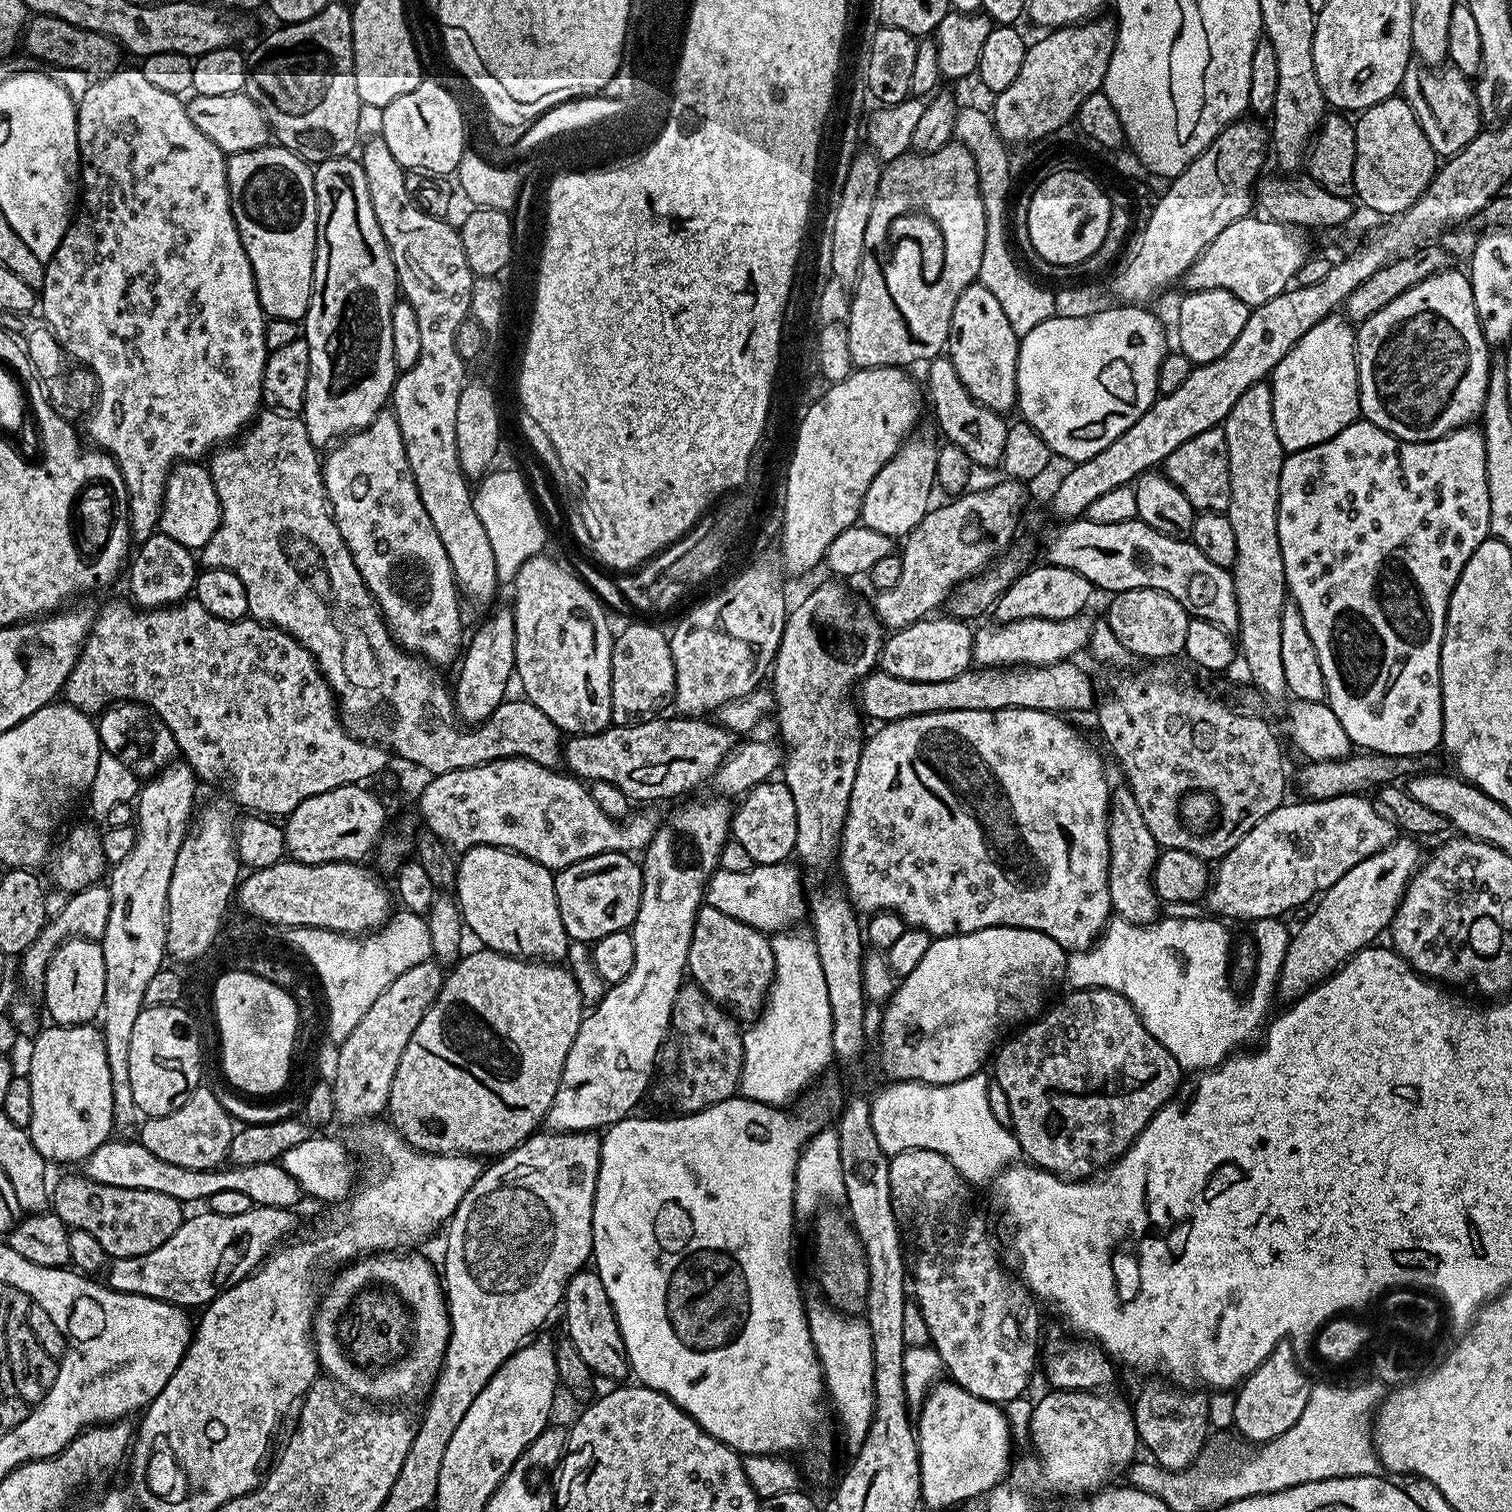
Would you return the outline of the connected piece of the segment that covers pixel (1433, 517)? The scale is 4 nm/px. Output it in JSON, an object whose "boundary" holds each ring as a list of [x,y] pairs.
{"boundary":[[[1357,418],[1353,424],[1346,426],[1334,438],[1322,442],[1318,446],[1310,446],[1306,450],[1298,450],[1285,455],[1282,474],[1280,475],[1280,497],[1278,498],[1278,542],[1282,546],[1282,566],[1286,570],[1286,582],[1288,583],[1287,595],[1291,603],[1298,606],[1302,614],[1302,622],[1306,622],[1306,631],[1310,633],[1310,642],[1314,642],[1314,650],[1318,654],[1318,662],[1322,666],[1322,678],[1326,678],[1326,690],[1328,695],[1326,702],[1338,714],[1338,722],[1342,722],[1342,730],[1352,739],[1357,749],[1368,754],[1379,754],[1382,756],[1428,756],[1435,748],[1441,747],[1444,739],[1444,711],[1442,710],[1442,686],[1440,685],[1440,655],[1442,654],[1442,638],[1446,626],[1446,610],[1450,602],[1452,591],[1459,580],[1459,576],[1466,566],[1467,560],[1474,550],[1478,549],[1480,543],[1490,536],[1490,490],[1486,478],[1486,446],[1484,445],[1484,434],[1479,427],[1465,426],[1455,428],[1447,432],[1442,438],[1428,440],[1426,442],[1402,441],[1396,436],[1391,436],[1386,430],[1374,426],[1369,420]]]}

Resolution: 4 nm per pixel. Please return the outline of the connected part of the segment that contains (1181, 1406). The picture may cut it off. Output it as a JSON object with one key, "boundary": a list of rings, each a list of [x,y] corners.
{"boundary":[[[1148,1383],[1132,1404],[1137,1439],[1150,1450],[1153,1461],[1169,1472],[1184,1471],[1200,1456],[1207,1445],[1210,1404],[1202,1390],[1188,1394],[1186,1390],[1165,1390],[1156,1383]]]}

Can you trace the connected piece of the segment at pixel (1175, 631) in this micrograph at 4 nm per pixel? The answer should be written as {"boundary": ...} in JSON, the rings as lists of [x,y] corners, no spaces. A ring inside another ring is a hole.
{"boundary":[[[1139,588],[1115,593],[1108,604],[1106,619],[1114,638],[1130,650],[1133,657],[1145,656],[1148,660],[1164,660],[1167,656],[1180,656],[1186,646],[1186,626],[1189,615],[1170,594],[1153,588]]]}

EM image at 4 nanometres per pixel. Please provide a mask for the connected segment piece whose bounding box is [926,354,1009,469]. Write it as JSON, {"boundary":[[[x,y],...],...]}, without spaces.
{"boundary":[[[941,354],[939,356],[934,357],[932,360],[927,361],[926,368],[928,368],[928,392],[926,388],[926,396],[932,399],[932,412],[936,415],[936,424],[938,427],[944,431],[943,439],[947,441],[947,443],[953,444],[954,446],[960,447],[962,450],[966,450],[966,455],[972,459],[973,465],[979,466],[980,464],[984,468],[996,468],[999,460],[1002,458],[1002,450],[1006,450],[1006,434],[1008,433],[1008,425],[1009,421],[1005,419],[1001,413],[995,412],[994,410],[990,410],[986,406],[982,406],[979,404],[975,398],[970,394],[968,390],[966,390],[966,386],[962,386],[962,380],[958,378],[958,372],[954,370],[954,362],[950,357],[946,354]]]}

